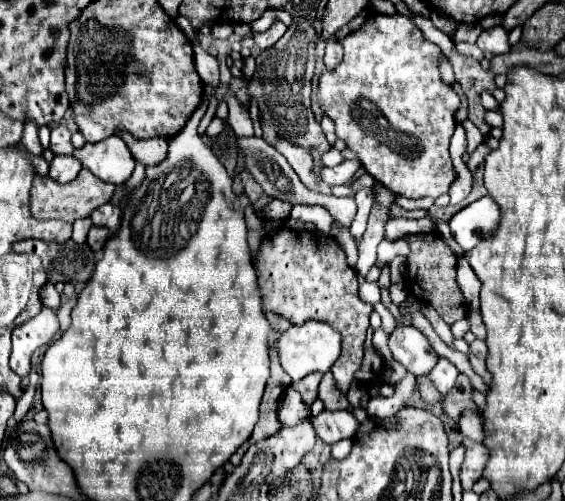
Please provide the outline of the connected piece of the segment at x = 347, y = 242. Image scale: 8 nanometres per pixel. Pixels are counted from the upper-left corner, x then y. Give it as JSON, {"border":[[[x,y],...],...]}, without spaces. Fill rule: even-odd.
{"border":[[[341,229],[335,239],[337,239],[337,243],[341,243],[343,251],[347,253],[347,263],[349,263],[349,267],[355,267],[355,263],[357,263],[357,245],[355,245],[355,239],[353,239],[353,235],[349,233],[349,229]]]}

